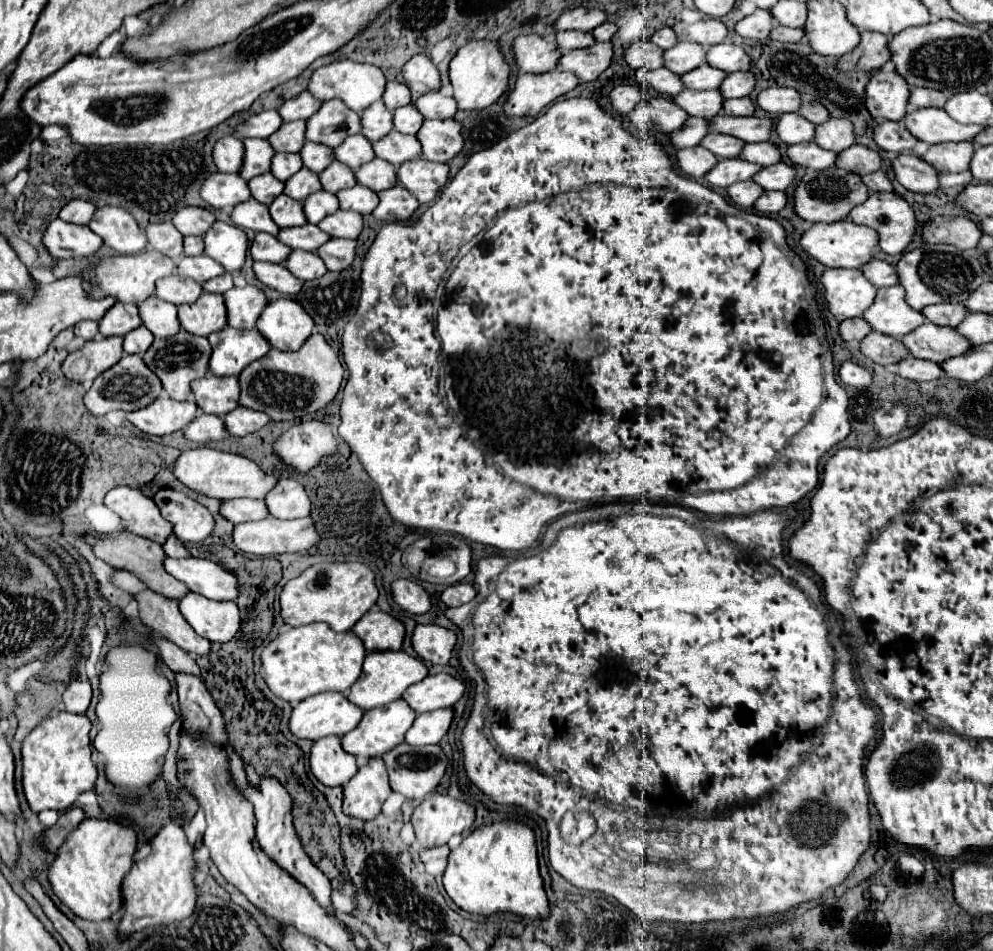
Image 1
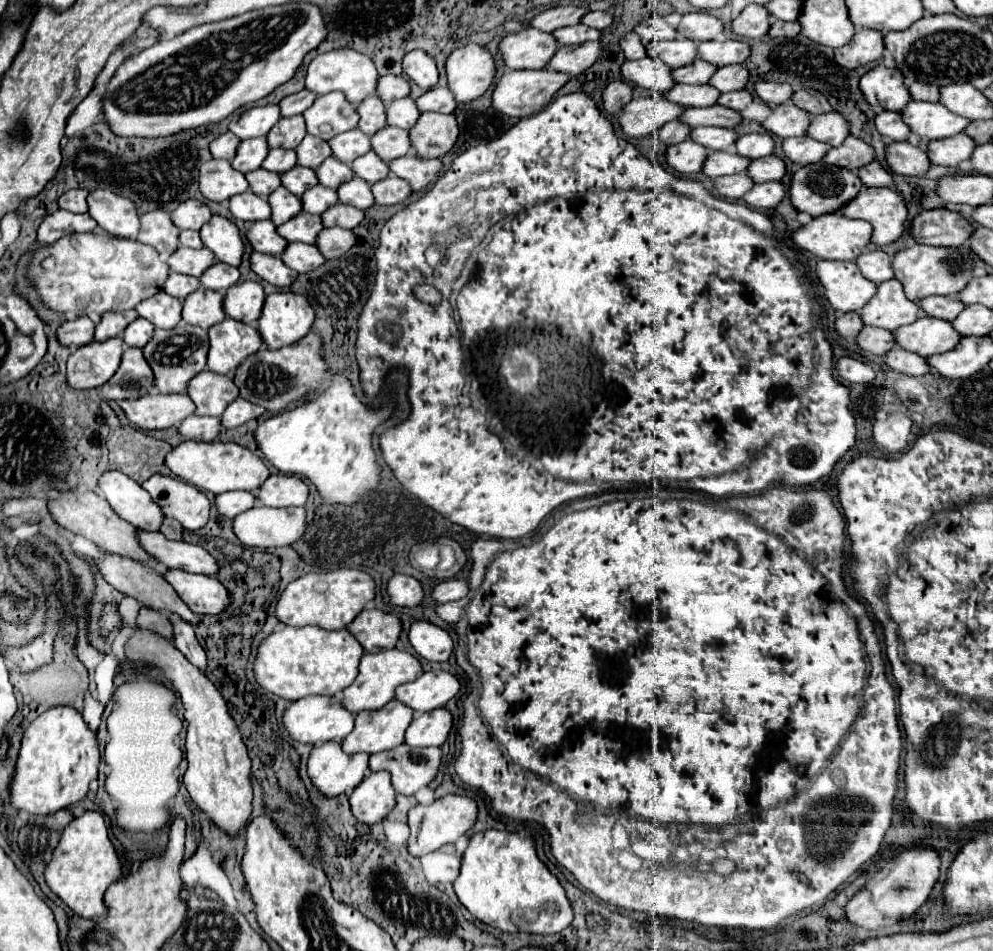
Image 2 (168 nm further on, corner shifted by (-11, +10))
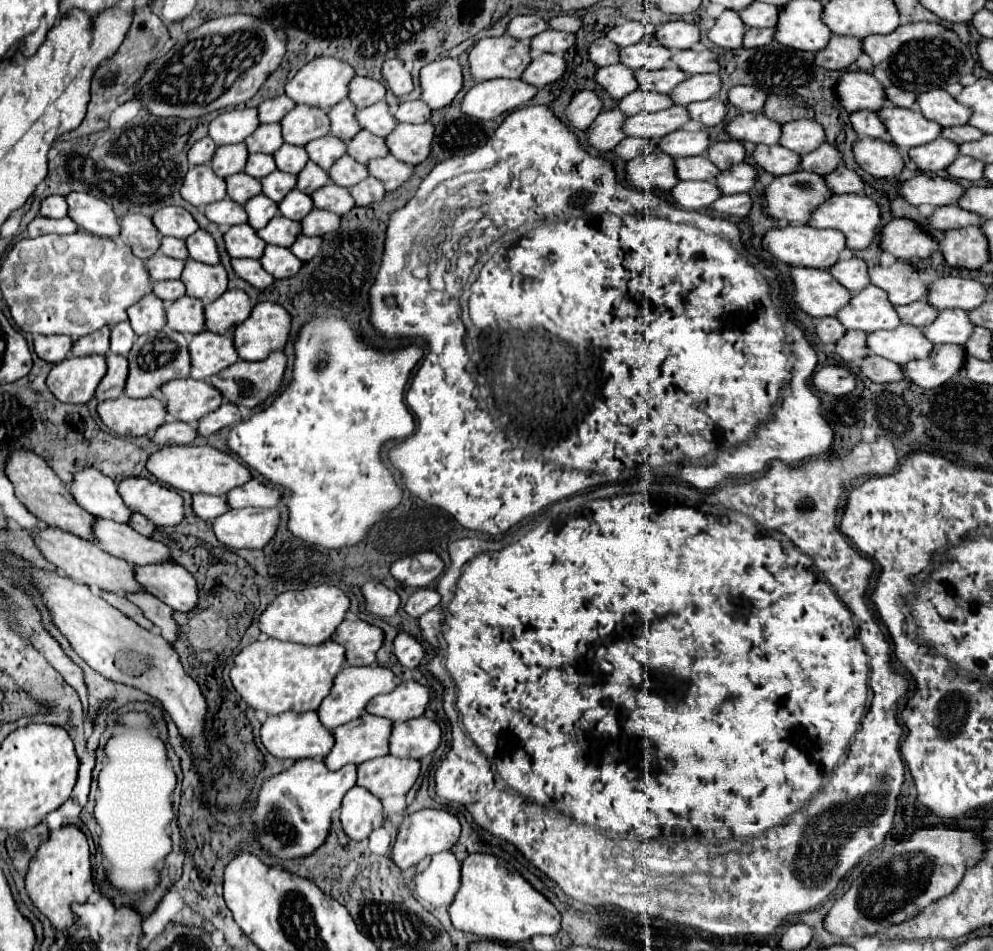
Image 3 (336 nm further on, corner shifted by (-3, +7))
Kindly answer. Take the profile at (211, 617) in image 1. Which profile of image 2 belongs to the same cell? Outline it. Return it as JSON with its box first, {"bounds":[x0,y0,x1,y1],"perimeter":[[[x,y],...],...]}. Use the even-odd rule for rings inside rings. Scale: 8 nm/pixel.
{"bounds":[165,569,231,615],"perimeter":[[[169,569],[165,579],[185,601],[185,605],[197,615],[221,615],[231,605],[231,595],[221,585],[221,581],[217,581],[217,577]]]}

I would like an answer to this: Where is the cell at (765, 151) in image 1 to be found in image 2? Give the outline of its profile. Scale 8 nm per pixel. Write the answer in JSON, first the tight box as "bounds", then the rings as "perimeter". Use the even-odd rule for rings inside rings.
{"bounds":[735,133,775,159],"perimeter":[[[751,133],[751,135],[743,135],[737,139],[735,143],[737,153],[743,157],[751,157],[751,159],[759,159],[759,157],[767,157],[775,151],[775,141],[771,139],[769,133]]]}

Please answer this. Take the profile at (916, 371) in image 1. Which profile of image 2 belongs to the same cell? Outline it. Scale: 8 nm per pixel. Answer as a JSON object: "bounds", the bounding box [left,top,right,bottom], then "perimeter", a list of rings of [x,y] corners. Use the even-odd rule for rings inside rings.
{"bounds":[885,347,931,375],"perimeter":[[[893,347],[891,353],[885,355],[885,363],[899,371],[899,373],[907,373],[907,375],[925,375],[931,371],[931,365],[927,363],[925,357],[917,355],[917,353],[911,353],[911,351],[905,351],[901,347]]]}

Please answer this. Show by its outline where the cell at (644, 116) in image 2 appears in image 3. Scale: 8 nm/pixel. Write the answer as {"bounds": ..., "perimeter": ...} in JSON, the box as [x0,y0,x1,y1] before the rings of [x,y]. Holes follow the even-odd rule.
{"bounds":[587,110,627,152],"perimeter":[[[617,110],[601,112],[595,122],[587,128],[587,140],[593,148],[599,152],[609,152],[613,150],[625,136],[621,136],[621,124],[625,122],[627,116]]]}

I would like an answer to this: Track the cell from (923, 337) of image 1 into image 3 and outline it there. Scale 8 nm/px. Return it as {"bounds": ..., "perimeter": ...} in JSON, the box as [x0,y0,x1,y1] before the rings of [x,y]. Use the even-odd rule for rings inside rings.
{"bounds":[867,324,933,364],"perimeter":[[[899,324],[893,330],[879,330],[873,334],[867,334],[867,348],[869,354],[893,360],[895,364],[905,364],[909,360],[925,358],[933,344],[921,336],[919,328]]]}

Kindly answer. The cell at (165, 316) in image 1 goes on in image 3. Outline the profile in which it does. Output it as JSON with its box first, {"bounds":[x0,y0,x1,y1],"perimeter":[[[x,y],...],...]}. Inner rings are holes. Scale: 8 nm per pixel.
{"bounds":[129,294,165,334],"perimeter":[[[147,294],[143,296],[137,304],[133,304],[129,308],[129,322],[135,330],[135,334],[149,334],[149,332],[157,332],[165,326],[165,310],[163,310],[163,302],[153,296]]]}

